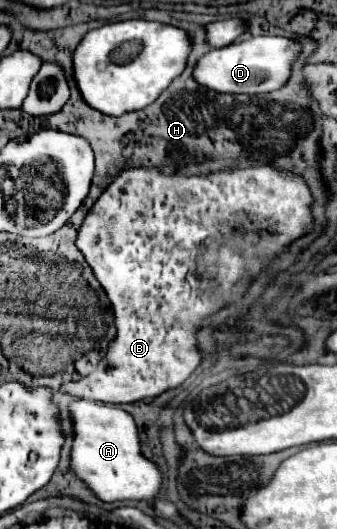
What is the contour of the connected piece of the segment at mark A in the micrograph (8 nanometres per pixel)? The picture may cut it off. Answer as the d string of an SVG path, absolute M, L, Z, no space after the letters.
M75 400L69 404L73 422L71 472L87 484L93 496L105 504L119 500L153 500L161 486L159 468L141 456L137 424L129 412L113 404Z

